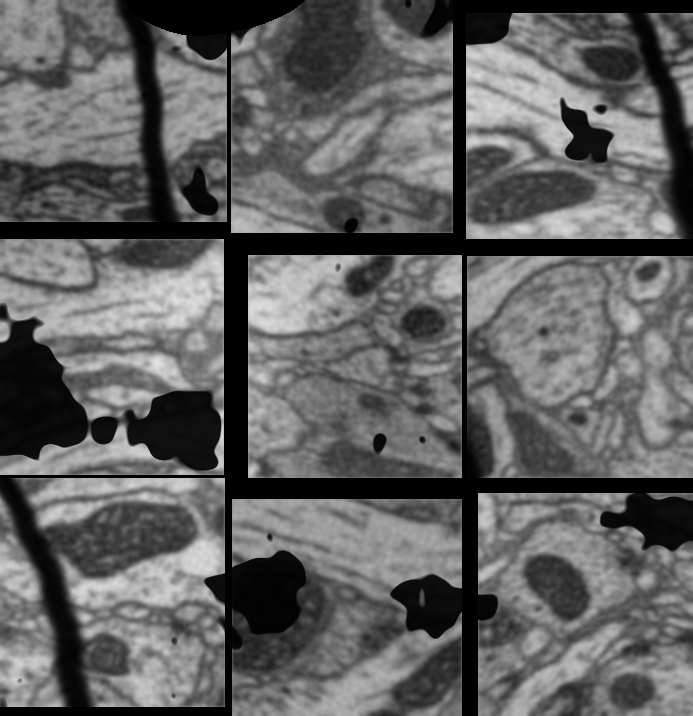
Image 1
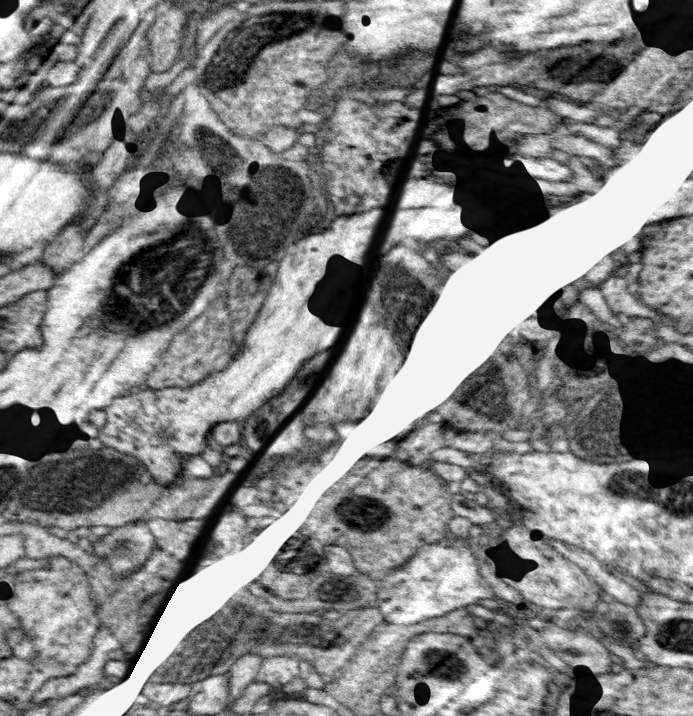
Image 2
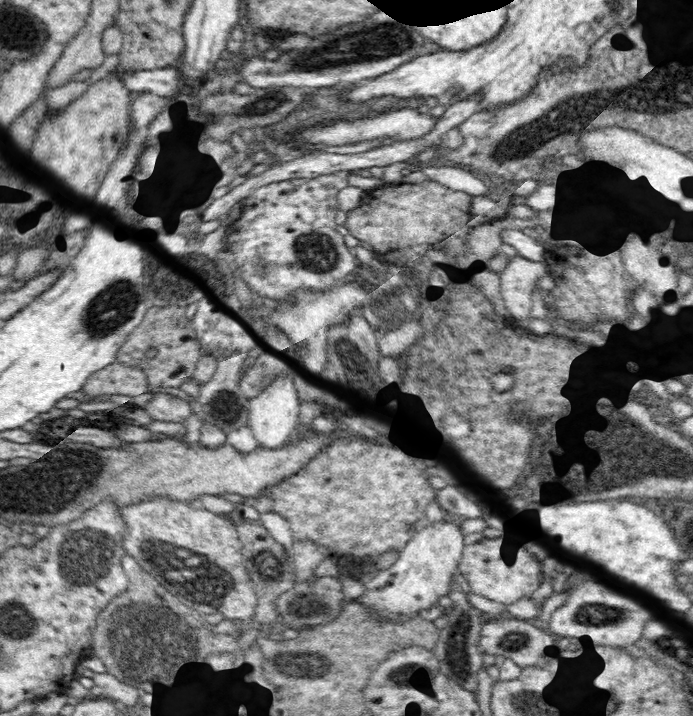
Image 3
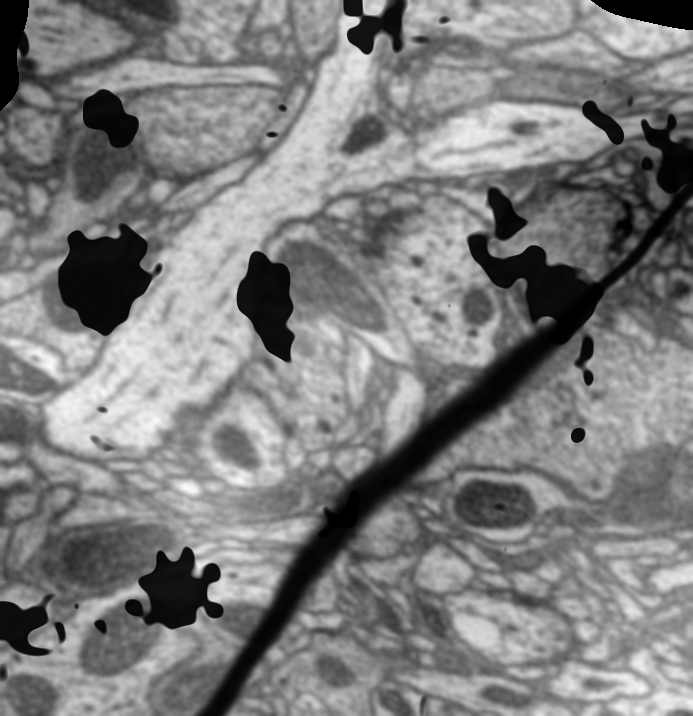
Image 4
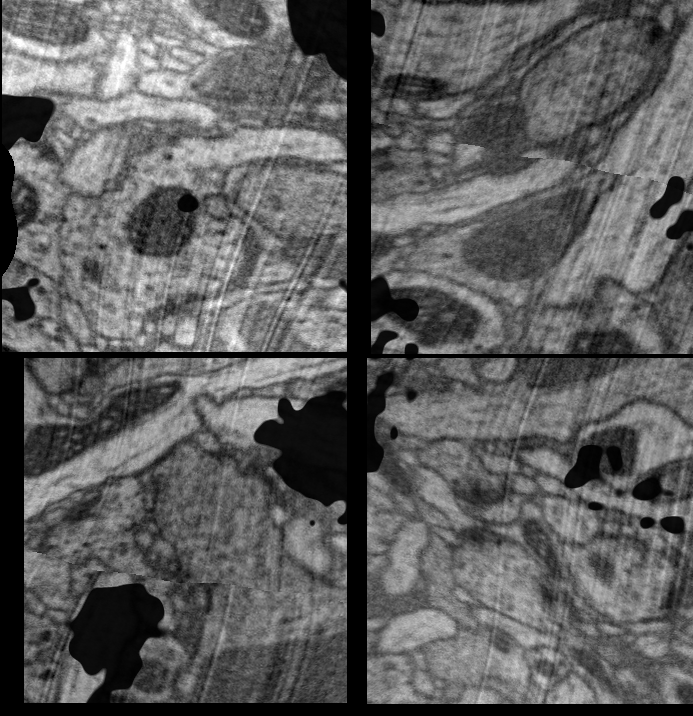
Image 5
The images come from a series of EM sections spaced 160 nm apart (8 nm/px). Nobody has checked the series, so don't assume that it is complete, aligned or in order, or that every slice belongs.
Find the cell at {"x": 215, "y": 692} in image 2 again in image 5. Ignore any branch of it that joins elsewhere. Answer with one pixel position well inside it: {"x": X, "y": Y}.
{"x": 408, "y": 632}

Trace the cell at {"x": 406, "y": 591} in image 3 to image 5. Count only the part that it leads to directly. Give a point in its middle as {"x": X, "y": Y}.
{"x": 569, "y": 520}

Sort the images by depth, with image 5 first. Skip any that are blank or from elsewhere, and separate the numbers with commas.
5, 4, 3, 2, 1

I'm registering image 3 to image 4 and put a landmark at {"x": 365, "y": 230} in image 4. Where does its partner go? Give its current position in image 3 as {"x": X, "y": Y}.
{"x": 224, "y": 219}

